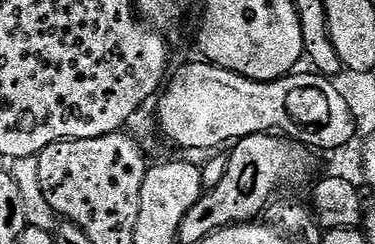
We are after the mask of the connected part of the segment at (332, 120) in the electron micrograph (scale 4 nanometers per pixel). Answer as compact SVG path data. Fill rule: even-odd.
M210 62L198 63L187 64L176 72L174 69L158 97L159 132L169 143L176 144L179 148L219 148L222 144L230 145L262 132L271 134L278 130L312 150L320 148L323 154L330 154L357 136L348 103L337 94L332 81L326 76L288 74L279 80L250 80L247 76L231 72L227 68L218 68Z

